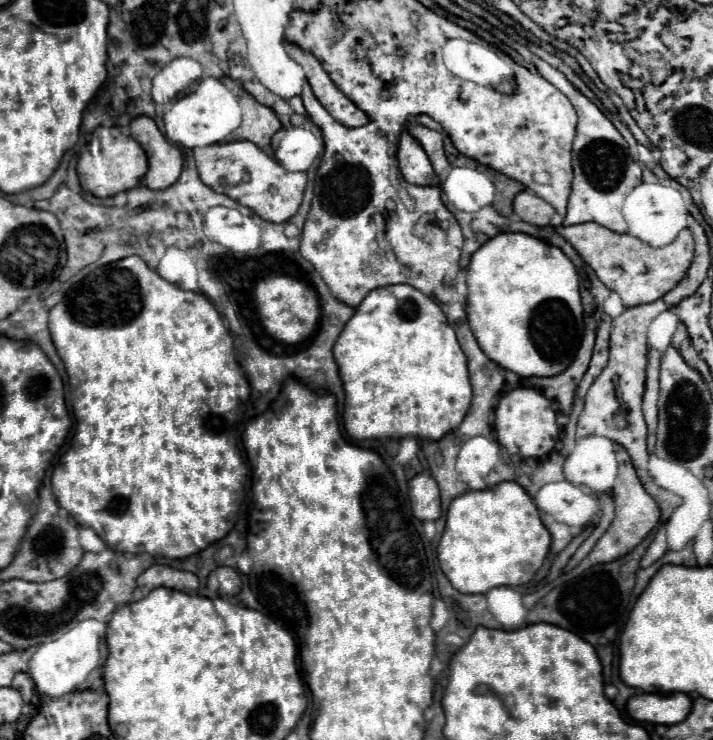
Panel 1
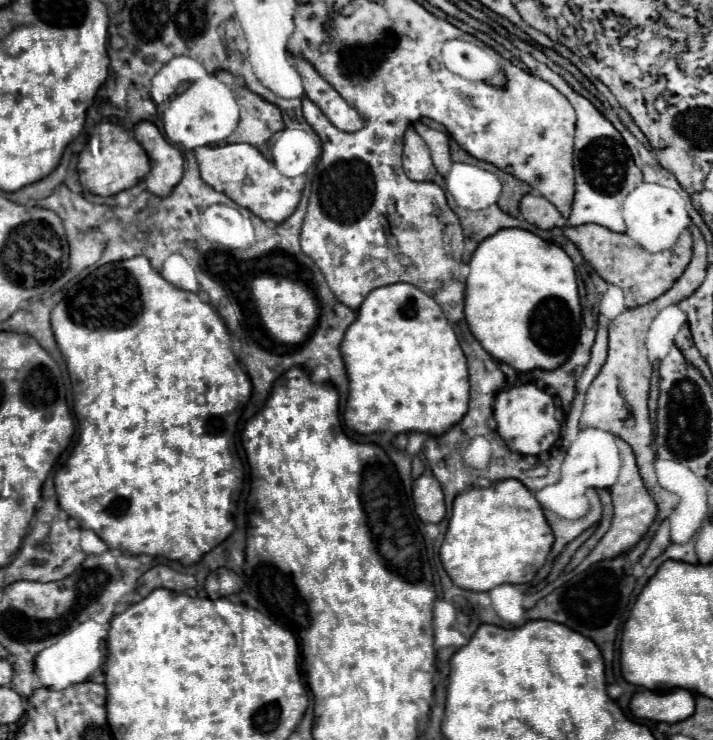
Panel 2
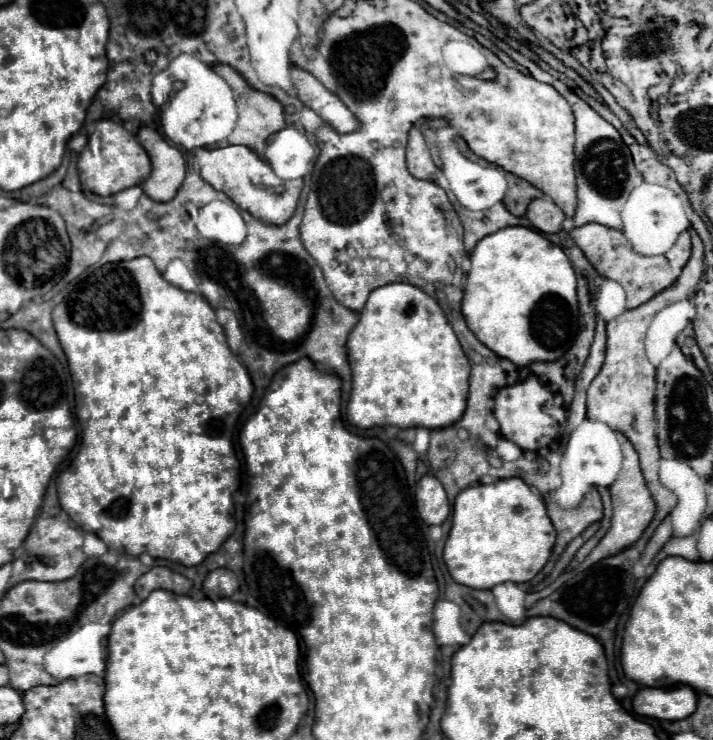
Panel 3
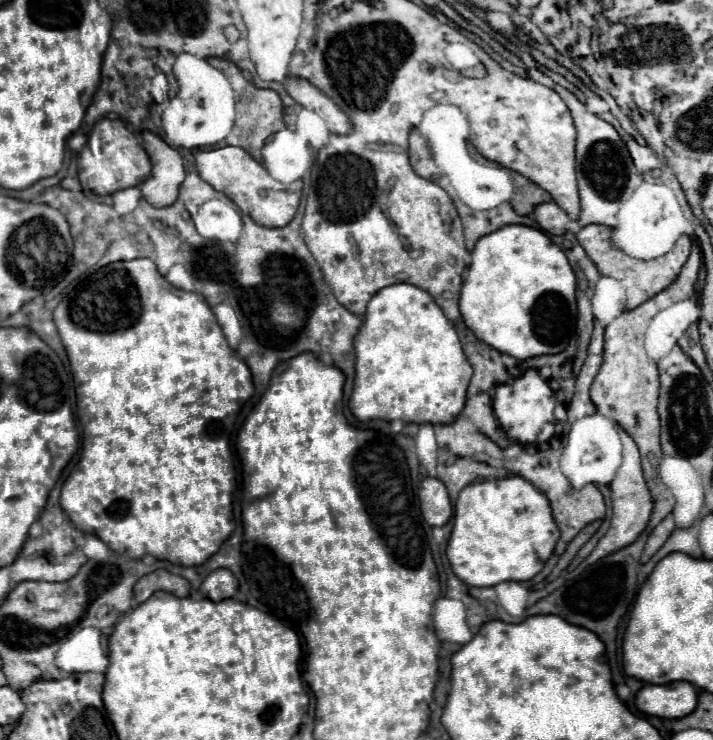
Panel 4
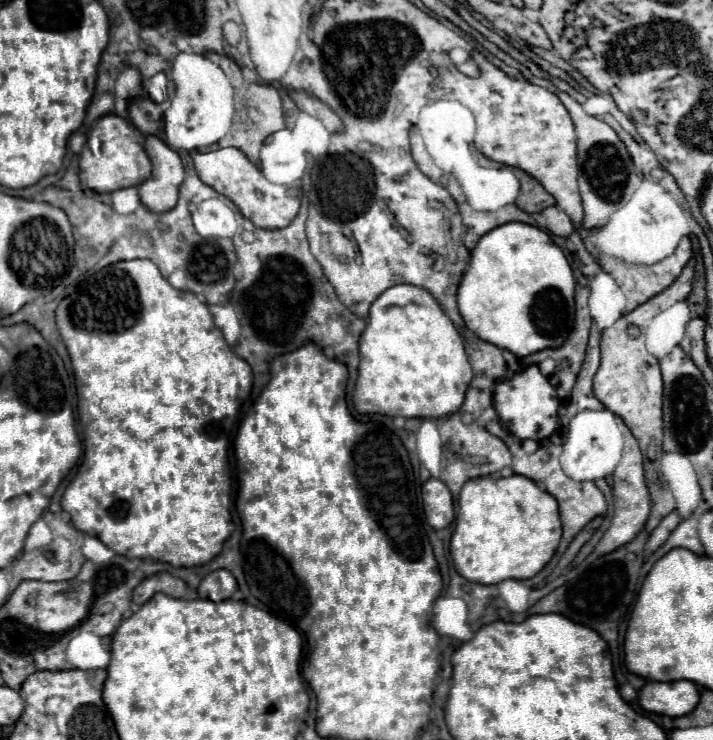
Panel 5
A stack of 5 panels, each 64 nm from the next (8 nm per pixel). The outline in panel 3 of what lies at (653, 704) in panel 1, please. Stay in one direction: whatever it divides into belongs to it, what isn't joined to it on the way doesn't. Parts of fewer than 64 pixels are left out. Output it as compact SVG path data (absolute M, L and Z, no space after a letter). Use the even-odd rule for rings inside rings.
M690 686L640 688L632 700L632 710L656 720L684 720L696 710L696 692Z

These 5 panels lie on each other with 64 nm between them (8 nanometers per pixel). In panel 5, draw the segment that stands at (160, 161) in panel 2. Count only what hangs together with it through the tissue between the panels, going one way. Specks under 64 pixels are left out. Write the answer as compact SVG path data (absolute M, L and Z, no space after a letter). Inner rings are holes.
M146 136L144 150L152 162L152 176L138 186L140 200L152 212L166 212L176 206L178 188L184 180L184 166L178 152L158 136Z

